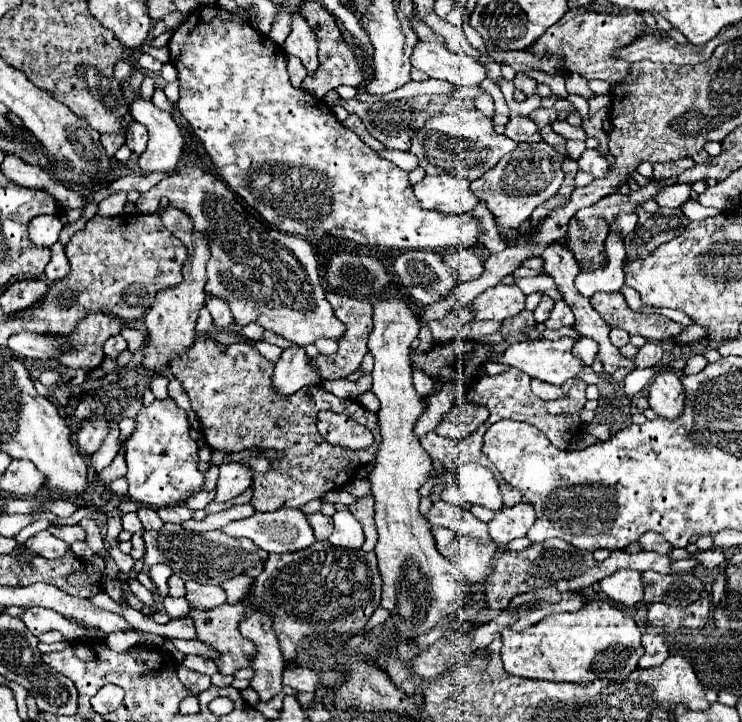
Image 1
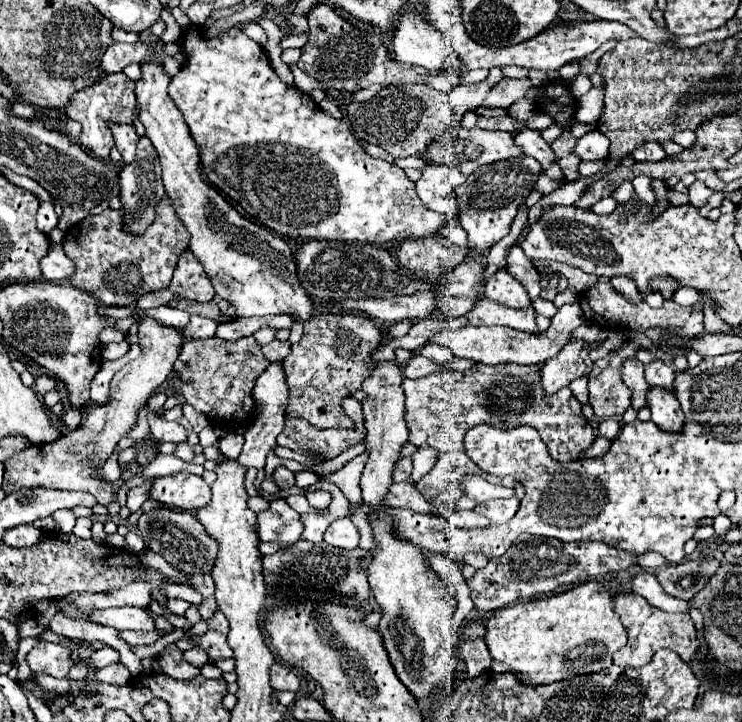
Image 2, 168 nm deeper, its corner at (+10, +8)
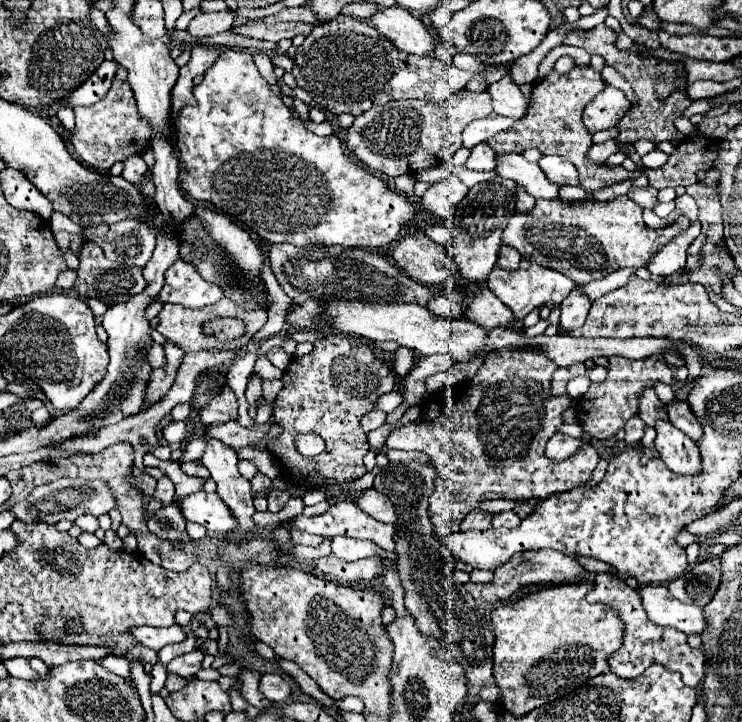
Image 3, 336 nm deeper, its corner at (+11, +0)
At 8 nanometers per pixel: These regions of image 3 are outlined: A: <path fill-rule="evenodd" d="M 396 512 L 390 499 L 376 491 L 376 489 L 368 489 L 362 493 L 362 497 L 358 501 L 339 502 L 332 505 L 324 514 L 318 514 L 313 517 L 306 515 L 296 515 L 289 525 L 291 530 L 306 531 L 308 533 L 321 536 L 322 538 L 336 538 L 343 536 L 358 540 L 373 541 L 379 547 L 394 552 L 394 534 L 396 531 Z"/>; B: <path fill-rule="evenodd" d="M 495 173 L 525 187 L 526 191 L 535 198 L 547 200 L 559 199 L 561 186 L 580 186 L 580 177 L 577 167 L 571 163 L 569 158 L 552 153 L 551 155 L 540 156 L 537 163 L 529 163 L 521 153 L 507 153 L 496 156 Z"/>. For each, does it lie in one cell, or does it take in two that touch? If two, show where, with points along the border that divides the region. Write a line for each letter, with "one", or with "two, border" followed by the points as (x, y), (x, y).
A: two, border (355, 502), (361, 510), (373, 518), (392, 524)
B: two, border (537, 163), (541, 171), (549, 179), (561, 185)

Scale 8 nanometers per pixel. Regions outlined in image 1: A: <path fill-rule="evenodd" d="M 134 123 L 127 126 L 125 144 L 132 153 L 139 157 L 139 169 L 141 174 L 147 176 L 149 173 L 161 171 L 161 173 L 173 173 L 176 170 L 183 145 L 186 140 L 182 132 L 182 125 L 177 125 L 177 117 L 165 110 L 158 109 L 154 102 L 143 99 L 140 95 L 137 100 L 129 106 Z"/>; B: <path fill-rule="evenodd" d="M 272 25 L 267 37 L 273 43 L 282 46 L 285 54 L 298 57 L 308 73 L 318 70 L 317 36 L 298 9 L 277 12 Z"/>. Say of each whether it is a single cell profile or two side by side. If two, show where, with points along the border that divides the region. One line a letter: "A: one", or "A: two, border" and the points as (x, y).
A: two, border (134, 122), (142, 124), (147, 131), (146, 149), (139, 155)
B: two, border (291, 12), (289, 31), (284, 43), (281, 45)

